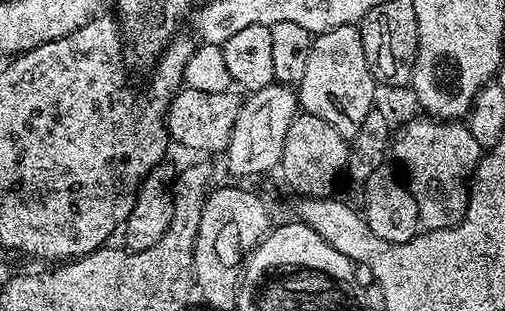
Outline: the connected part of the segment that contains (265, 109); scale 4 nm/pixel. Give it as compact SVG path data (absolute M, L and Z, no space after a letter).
M275 82L264 86L264 90L249 93L242 100L242 108L238 111L230 145L224 153L231 174L258 176L269 168L277 169L282 162L284 138L288 134L288 126L292 126L299 112L298 93L293 87Z

